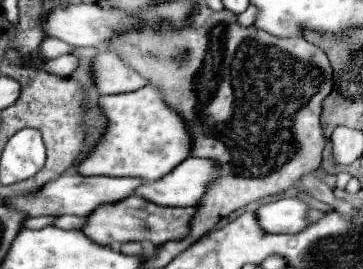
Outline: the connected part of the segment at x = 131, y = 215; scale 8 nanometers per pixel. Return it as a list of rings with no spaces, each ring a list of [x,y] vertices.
[[[130,196],[120,204],[112,204],[112,208],[98,208],[92,216],[88,216],[88,224],[84,226],[84,232],[90,240],[96,240],[98,244],[108,244],[112,248],[118,248],[120,244],[130,240],[162,246],[170,240],[186,238],[190,234],[190,220],[194,218],[194,214],[196,214],[196,206],[170,208],[170,206],[152,204],[150,200],[140,196]]]

